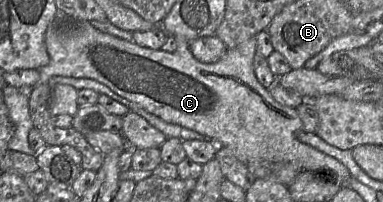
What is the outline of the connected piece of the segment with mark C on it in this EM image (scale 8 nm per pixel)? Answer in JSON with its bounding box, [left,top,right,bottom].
[38,16,351,186]

